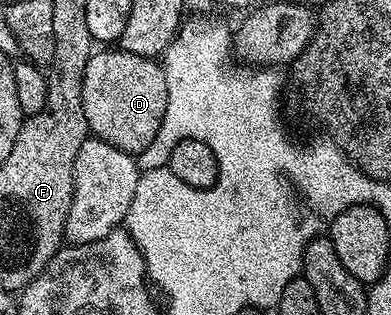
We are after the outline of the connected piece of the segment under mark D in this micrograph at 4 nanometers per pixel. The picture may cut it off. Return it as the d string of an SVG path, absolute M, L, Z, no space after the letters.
M107 47L104 53L92 52L85 67L83 106L87 128L105 143L132 155L140 155L163 129L167 88L165 71L158 60L133 55L118 47Z

